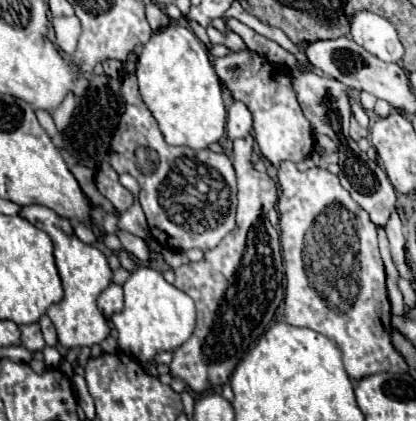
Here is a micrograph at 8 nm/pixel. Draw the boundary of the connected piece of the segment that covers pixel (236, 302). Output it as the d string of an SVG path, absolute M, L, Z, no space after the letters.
M251 136L239 138L233 142L233 166L237 172L237 228L227 234L219 246L209 250L201 262L189 262L175 268L175 286L189 294L197 306L197 326L193 336L173 352L169 364L171 376L181 378L195 394L211 390L213 382L227 382L239 360L249 350L249 342L257 342L267 330L269 322L275 316L277 306L283 300L283 264L281 264L281 246L279 232L269 224L267 212L277 204L277 186L269 174L261 174L253 168L253 144Z

